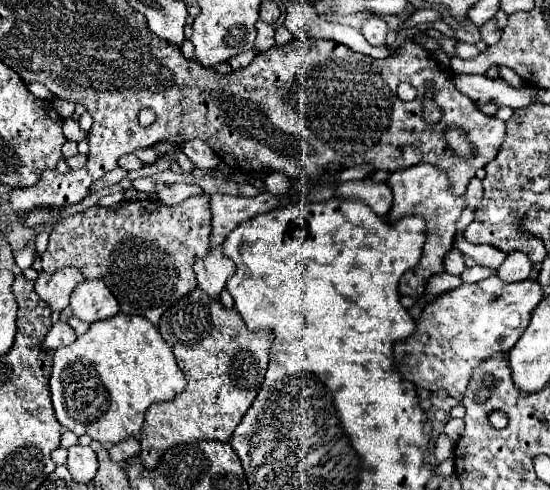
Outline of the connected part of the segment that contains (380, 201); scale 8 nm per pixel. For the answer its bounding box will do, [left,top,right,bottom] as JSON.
[336,179,392,217]

